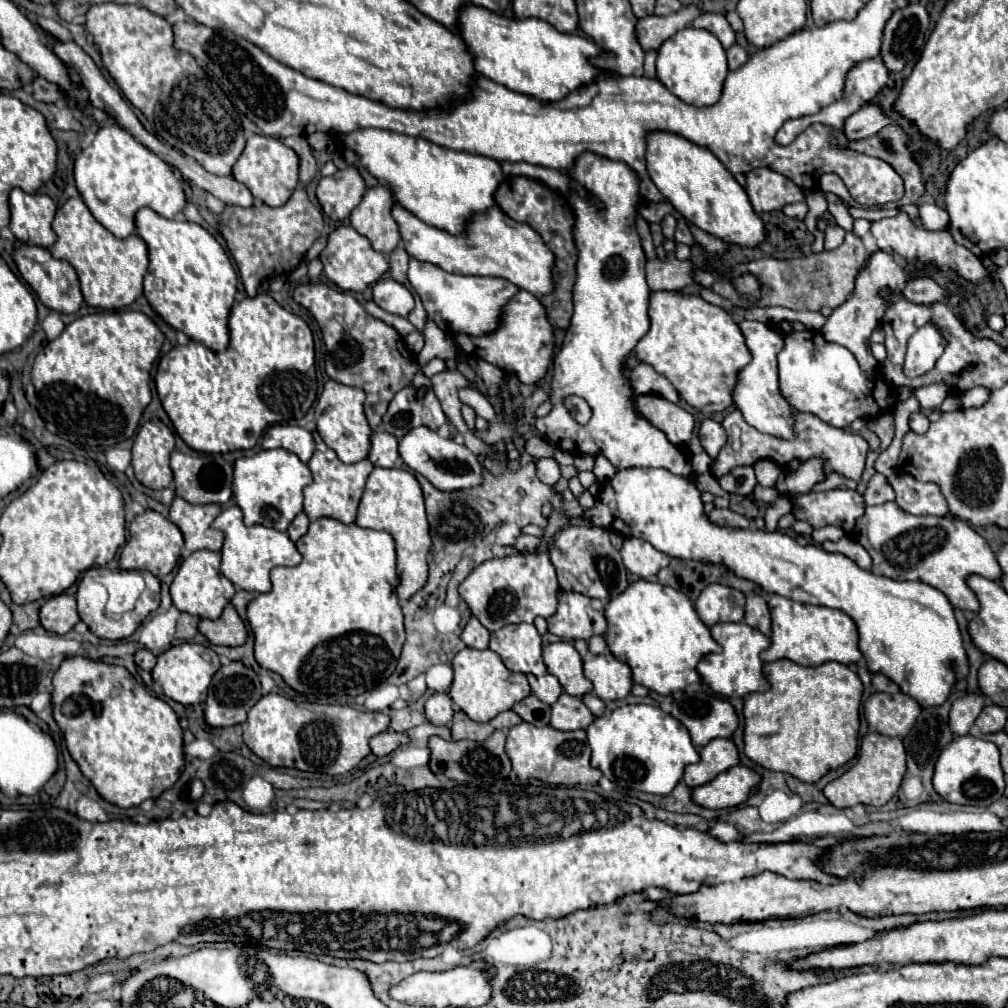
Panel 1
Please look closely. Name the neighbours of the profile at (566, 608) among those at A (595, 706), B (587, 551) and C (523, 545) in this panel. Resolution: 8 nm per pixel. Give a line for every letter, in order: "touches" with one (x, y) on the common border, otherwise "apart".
A: apart
B: touches (584, 595)
C: apart

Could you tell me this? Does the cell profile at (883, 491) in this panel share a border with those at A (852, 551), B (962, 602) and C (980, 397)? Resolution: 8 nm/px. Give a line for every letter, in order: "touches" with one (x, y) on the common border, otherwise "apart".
A: apart
B: touches (880, 504)
C: apart

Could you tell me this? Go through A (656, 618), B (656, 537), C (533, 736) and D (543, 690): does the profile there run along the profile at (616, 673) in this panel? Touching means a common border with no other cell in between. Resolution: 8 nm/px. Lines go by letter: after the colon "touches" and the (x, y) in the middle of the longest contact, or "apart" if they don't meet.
A: touches (624, 662)
B: apart
C: apart
D: apart

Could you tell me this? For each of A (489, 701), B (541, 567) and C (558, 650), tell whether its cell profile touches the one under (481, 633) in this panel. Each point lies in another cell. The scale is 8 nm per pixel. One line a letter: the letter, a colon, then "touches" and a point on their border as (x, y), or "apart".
A: touches (477, 648)
B: touches (482, 623)
C: apart

